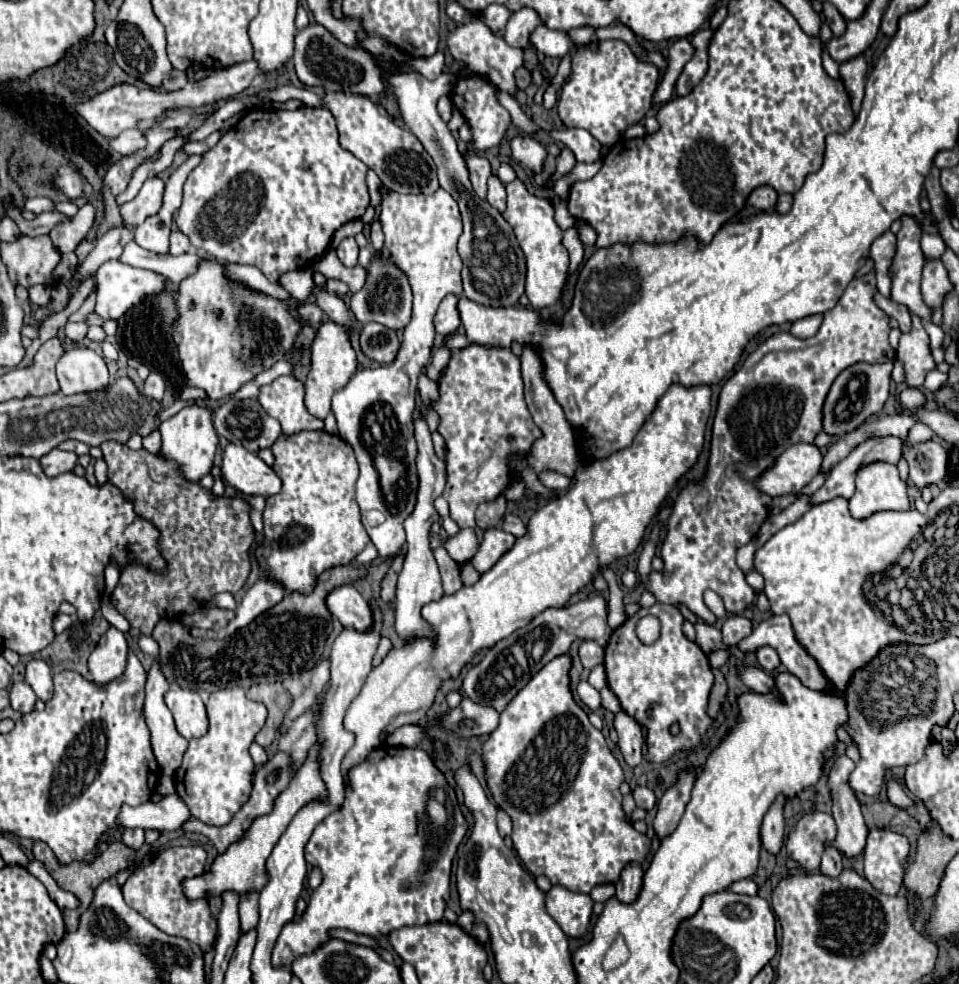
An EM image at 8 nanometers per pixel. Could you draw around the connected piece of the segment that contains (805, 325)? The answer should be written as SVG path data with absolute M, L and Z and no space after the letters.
M812 315L812 317L806 317L806 319L792 323L790 333L800 337L800 339L806 339L806 337L812 337L818 331L820 323L822 323L822 315Z

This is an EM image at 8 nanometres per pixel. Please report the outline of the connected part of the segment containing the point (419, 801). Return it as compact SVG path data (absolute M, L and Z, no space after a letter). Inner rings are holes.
M382 745L378 747L364 763L360 763L358 767L350 769L348 773L348 779L350 779L350 785L348 785L348 791L346 791L346 799L344 799L344 805L334 811L332 815L328 815L312 833L308 845L306 845L306 861L314 867L318 867L324 875L322 883L318 889L312 891L310 895L310 905L306 907L306 911L300 915L300 919L296 923L288 923L288 927L284 927L284 931L280 933L280 939L276 941L276 947L272 951L272 963L288 963L292 965L294 959L302 957L302 955L310 955L314 953L316 949L320 949L324 943L330 941L330 931L332 929L350 929L350 931L356 931L356 933L364 933L364 935L372 935L372 937L380 937L380 935L390 935L392 931L400 929L400 927L406 927L406 925L428 925L428 923L436 923L442 919L442 913L446 909L446 901L450 897L450 865L457 854L458 847L468 831L468 823L462 815L461 804L459 803L457 796L453 789L446 783L446 777L444 773L434 765L432 757L422 751L422 749L408 749L408 747L388 747L388 745ZM434 788L442 788L446 792L447 798L455 799L455 804L452 809L452 815L454 818L454 825L452 830L444 835L442 839L442 845L432 845L432 841L428 839L426 835L426 829L420 825L420 813L426 813L426 805L428 805L428 795ZM426 859L430 859L432 863L426 865Z

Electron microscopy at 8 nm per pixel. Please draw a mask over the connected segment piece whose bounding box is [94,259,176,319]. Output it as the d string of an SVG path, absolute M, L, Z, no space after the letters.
M112 259L112 261L104 263L104 267L100 267L96 277L98 277L98 281L96 281L98 293L96 293L96 309L94 309L94 313L104 317L104 319L122 317L132 305L140 303L146 295L156 295L162 289L170 289L170 291L176 289L176 285L168 283L166 277L156 275L152 271L146 271L146 269L128 267L126 263L120 263L120 259Z

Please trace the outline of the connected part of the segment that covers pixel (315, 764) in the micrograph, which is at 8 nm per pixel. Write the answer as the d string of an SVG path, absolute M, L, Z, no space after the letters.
M314 743L308 751L308 759L302 763L298 773L292 777L290 785L276 797L274 807L268 815L256 817L244 835L232 843L224 853L216 855L210 869L202 875L196 875L192 879L184 879L184 895L192 901L196 899L210 899L220 897L224 891L236 891L238 895L244 895L248 891L262 891L264 883L268 883L268 871L266 871L266 859L270 857L272 847L278 843L282 833L286 831L292 817L310 801L316 799L328 799L328 789L324 787L322 775L320 775L320 743Z

